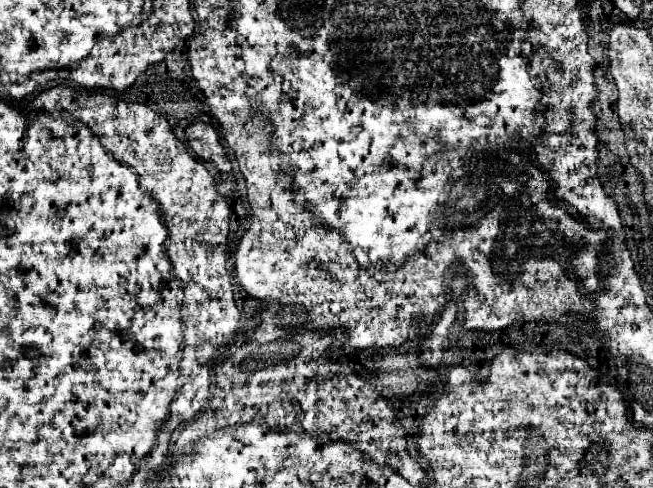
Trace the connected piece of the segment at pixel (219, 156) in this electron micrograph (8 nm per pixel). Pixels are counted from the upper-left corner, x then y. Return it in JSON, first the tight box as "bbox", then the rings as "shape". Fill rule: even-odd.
{"bbox":[186,122,230,172],"shape":[[[192,122],[186,128],[186,140],[198,158],[212,162],[214,168],[220,172],[230,172],[230,160],[226,156],[226,150],[220,144],[214,126],[204,122]]]}

